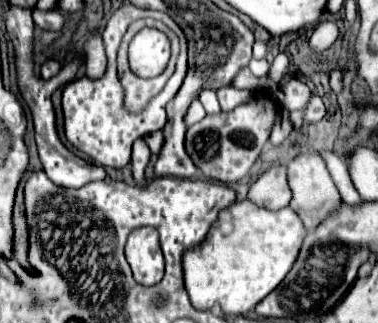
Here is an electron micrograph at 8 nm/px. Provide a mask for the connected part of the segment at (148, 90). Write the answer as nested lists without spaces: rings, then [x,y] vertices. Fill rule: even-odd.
[[[142,18],[142,20],[136,20],[134,24],[131,24],[124,34],[122,42],[120,44],[117,54],[117,69],[118,78],[120,78],[120,84],[126,92],[124,96],[124,104],[126,104],[126,110],[128,112],[142,112],[142,108],[146,108],[146,104],[164,88],[166,80],[172,76],[174,72],[174,66],[176,66],[176,58],[178,58],[178,36],[162,22],[158,20],[152,20],[152,18]],[[144,26],[152,26],[152,28],[158,28],[162,32],[168,34],[170,42],[172,42],[172,58],[170,58],[170,64],[166,68],[166,72],[162,72],[158,78],[150,78],[150,80],[144,80],[144,78],[138,78],[130,66],[128,66],[128,46],[132,40],[132,36],[144,28]]]

